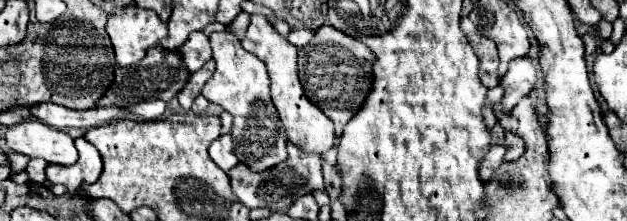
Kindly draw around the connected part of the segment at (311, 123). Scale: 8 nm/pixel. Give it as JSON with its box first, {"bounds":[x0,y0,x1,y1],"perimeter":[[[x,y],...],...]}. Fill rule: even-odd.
{"bounds":[243,16,335,154],"perimeter":[[[251,16],[251,24],[247,28],[247,36],[243,38],[243,48],[251,54],[255,54],[259,60],[265,62],[271,78],[271,100],[277,108],[277,114],[287,130],[287,138],[299,146],[305,152],[323,154],[329,148],[335,146],[335,132],[333,122],[317,108],[313,106],[303,92],[303,86],[297,76],[297,52],[299,48],[293,46],[285,36],[281,36],[265,16]]]}

